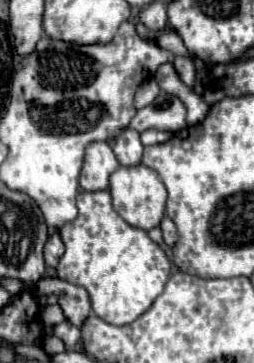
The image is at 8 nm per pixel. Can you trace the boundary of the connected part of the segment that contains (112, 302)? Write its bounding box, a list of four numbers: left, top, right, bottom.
[57,190,171,326]

